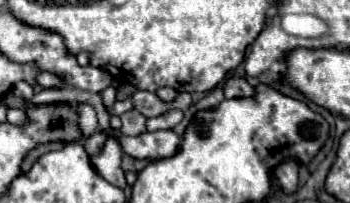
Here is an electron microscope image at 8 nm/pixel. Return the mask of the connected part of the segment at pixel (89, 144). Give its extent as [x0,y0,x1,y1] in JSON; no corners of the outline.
[85,132,107,156]

